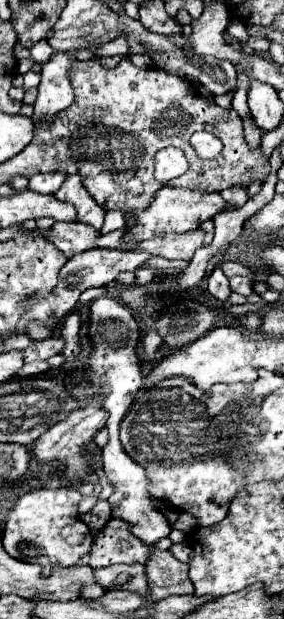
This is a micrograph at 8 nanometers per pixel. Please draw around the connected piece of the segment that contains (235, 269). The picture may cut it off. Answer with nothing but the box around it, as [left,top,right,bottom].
[221,262,256,283]

